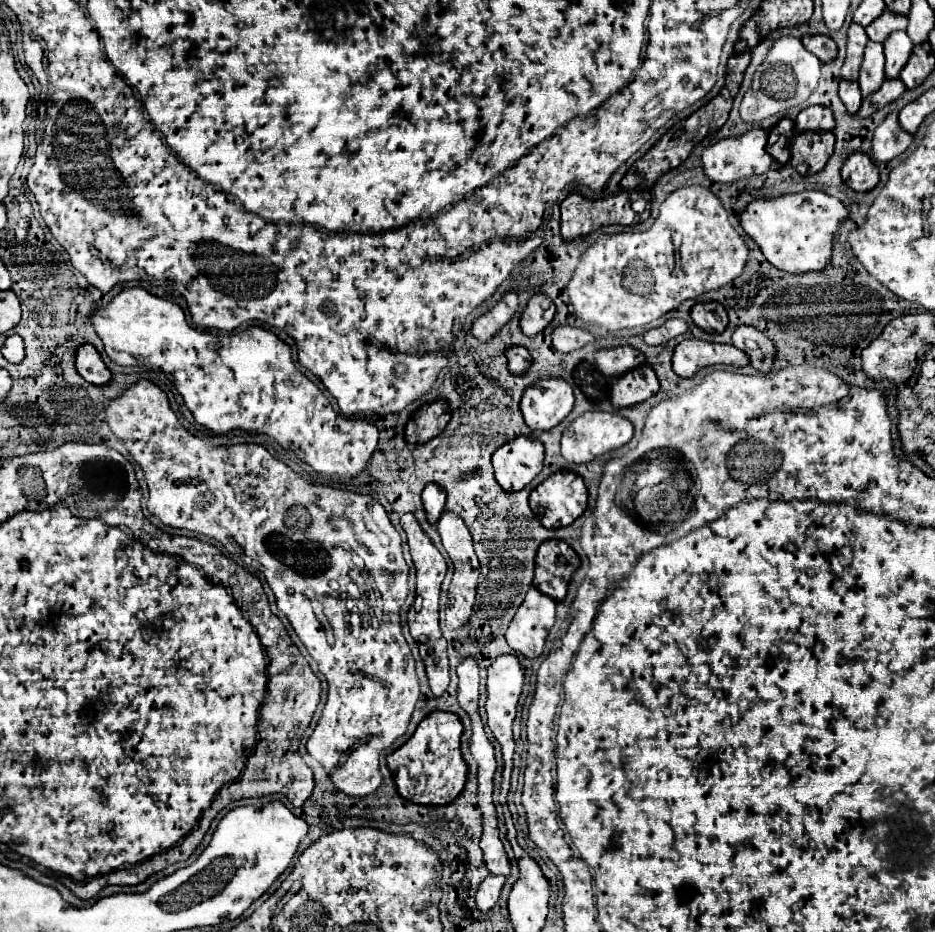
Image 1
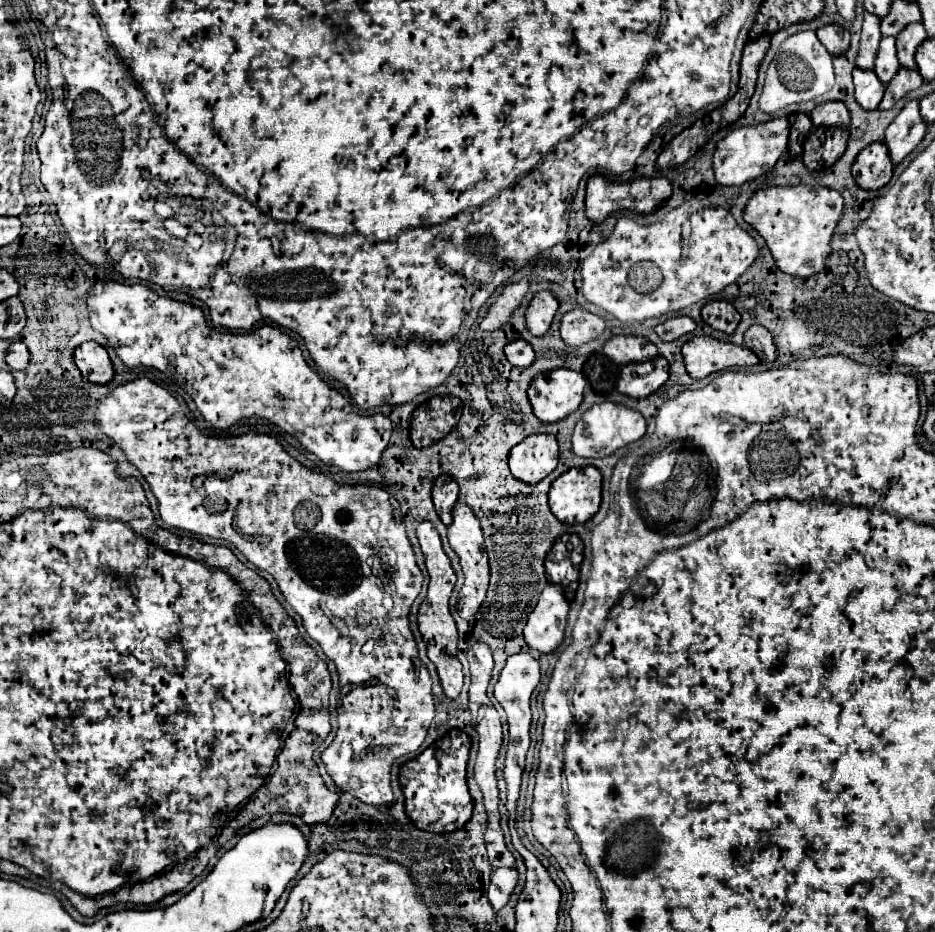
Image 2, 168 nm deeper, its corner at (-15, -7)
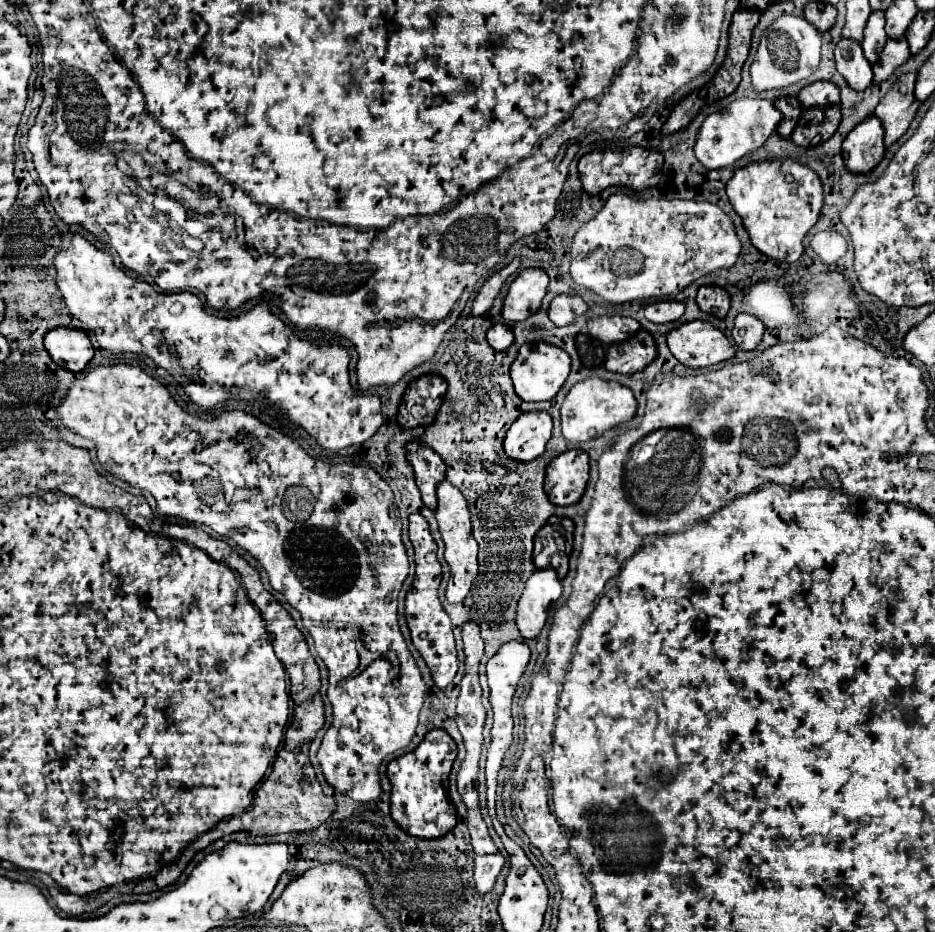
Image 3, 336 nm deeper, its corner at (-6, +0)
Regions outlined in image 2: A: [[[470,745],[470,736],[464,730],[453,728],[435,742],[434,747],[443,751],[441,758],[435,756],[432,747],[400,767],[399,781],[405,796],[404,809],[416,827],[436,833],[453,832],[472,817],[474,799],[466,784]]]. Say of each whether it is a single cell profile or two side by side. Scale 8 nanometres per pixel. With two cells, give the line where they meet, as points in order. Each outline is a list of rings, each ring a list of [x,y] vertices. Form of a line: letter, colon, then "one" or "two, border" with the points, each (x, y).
A: one

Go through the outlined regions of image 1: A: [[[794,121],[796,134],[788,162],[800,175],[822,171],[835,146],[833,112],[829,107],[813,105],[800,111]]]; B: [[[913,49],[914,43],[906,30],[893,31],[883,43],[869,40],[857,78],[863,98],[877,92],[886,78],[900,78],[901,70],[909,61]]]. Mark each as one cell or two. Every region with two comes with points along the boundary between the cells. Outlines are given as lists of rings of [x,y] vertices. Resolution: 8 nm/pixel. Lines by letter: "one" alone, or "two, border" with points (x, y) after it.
A: two, border (832, 131), (828, 129), (802, 129), (796, 132)
B: two, border (883, 43), (885, 57), (883, 70), (886, 77)

